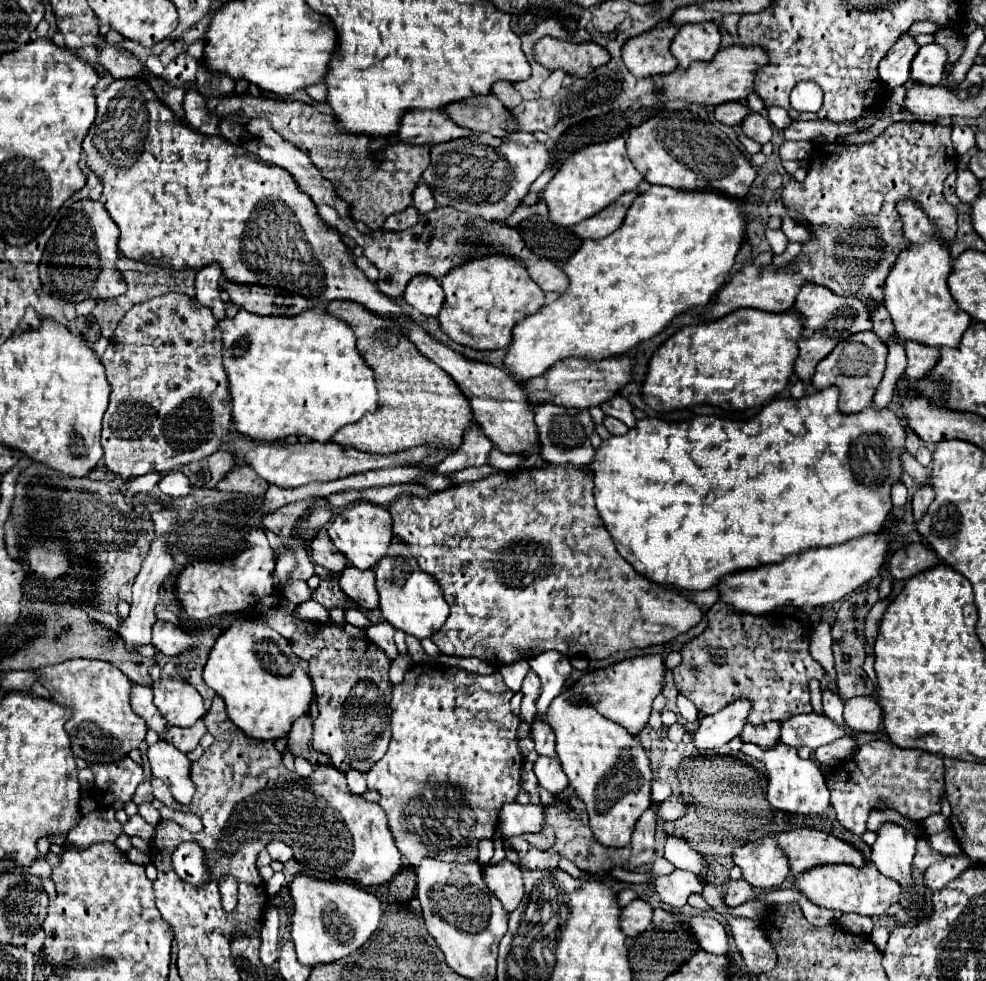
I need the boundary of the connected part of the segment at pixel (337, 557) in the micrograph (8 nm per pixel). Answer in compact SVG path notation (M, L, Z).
M319 532L315 538L313 538L313 544L311 544L311 554L309 558L323 566L331 576L339 576L341 570L347 566L347 558L343 558L343 554L339 554L331 542L331 538L327 536L327 532Z

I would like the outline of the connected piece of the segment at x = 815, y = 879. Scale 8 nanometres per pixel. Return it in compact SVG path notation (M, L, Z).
M871 862L861 868L849 864L817 866L813 870L807 870L805 874L799 874L795 878L795 884L799 892L803 892L817 906L841 912L853 912L861 916L883 916L885 910L899 900L899 884L879 874L879 870L875 870Z

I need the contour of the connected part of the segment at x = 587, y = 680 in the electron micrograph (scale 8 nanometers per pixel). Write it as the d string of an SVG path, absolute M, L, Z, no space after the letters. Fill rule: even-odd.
M639 656L631 660L623 660L619 664L607 666L605 670L595 670L583 674L573 686L571 694L575 698L587 700L589 706L595 706L599 714L603 714L607 720L623 726L629 734L639 736L639 732L647 726L649 714L651 714L651 704L655 696L663 688L663 676L665 676L665 666L661 656Z

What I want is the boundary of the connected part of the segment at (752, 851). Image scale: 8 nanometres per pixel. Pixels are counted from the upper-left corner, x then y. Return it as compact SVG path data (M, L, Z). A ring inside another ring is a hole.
M775 836L735 848L733 864L741 868L743 880L757 890L775 890L789 876L789 862L783 858Z

